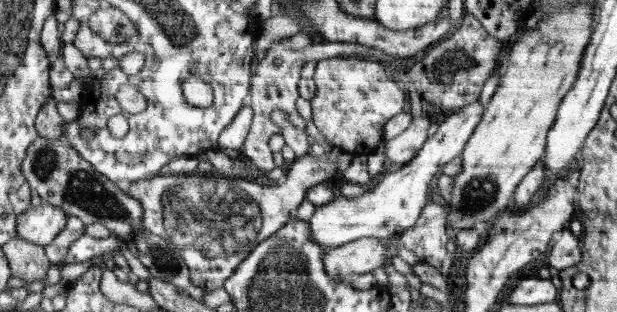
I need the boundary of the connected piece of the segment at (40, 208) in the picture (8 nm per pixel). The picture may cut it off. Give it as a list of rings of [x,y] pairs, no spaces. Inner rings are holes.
[[[42,200],[36,208],[29,208],[19,215],[16,236],[32,244],[48,246],[66,225],[67,217],[62,208]]]

